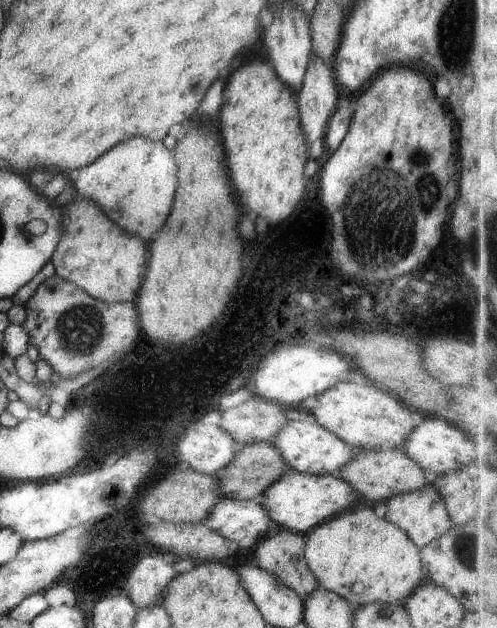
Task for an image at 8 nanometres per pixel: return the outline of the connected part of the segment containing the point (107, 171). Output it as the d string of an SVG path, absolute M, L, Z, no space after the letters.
M129 138L102 154L95 162L80 168L79 175L71 184L81 198L99 204L101 210L125 232L149 242L171 212L177 188L177 164L169 148L161 142Z

